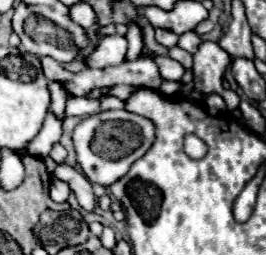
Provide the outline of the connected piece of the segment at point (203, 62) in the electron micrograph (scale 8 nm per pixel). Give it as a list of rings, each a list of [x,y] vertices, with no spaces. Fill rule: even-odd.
[[[202,42],[194,54],[194,90],[188,94],[190,100],[202,100],[200,94],[220,94],[229,111],[238,108],[240,97],[234,91],[227,91],[222,85],[222,76],[230,56],[216,42]]]

